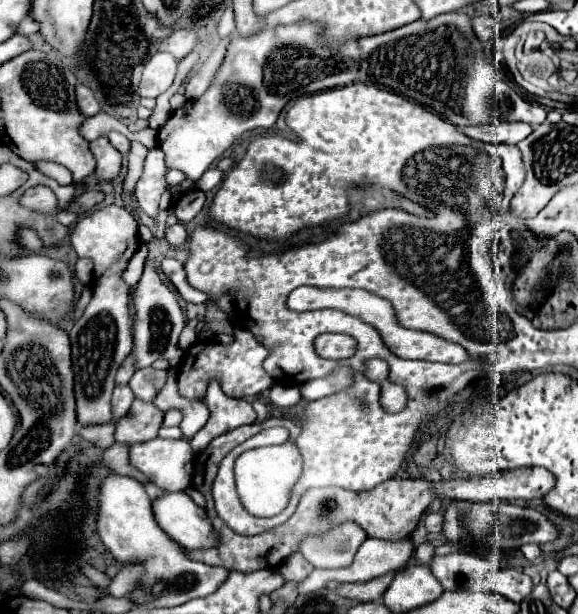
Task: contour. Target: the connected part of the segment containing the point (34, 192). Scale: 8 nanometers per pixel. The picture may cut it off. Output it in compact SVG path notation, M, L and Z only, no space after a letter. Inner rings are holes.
M36 185L36 187L26 189L20 203L24 207L30 207L40 213L54 213L56 211L56 195L46 185Z

